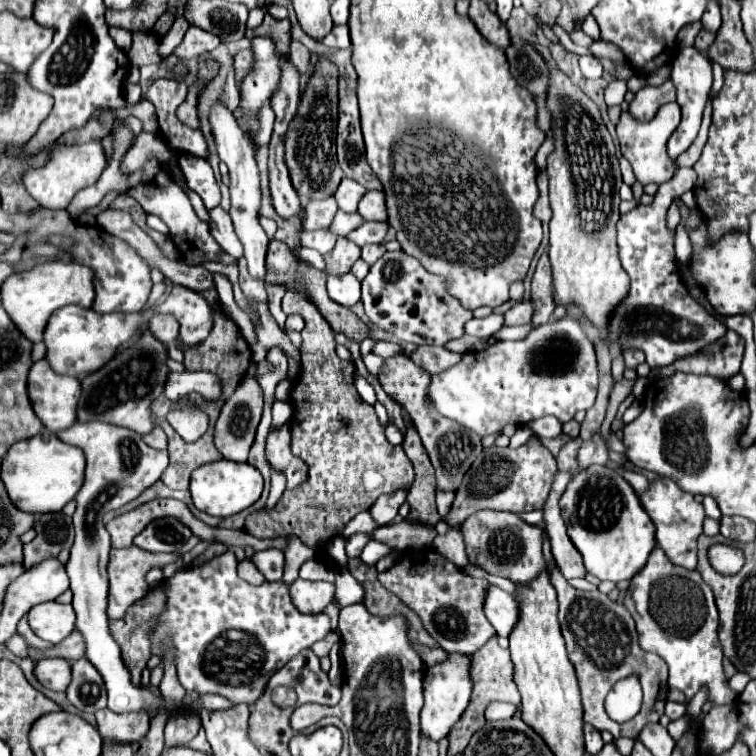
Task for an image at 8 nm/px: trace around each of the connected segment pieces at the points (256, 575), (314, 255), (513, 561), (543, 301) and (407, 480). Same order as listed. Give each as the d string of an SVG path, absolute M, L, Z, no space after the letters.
M243 559L239 563L239 575L241 575L241 579L245 579L245 581L249 581L253 585L261 585L265 581L265 577L259 573L259 569L249 559Z
M301 247L301 249L299 249L299 255L301 255L307 263L311 263L311 267L317 267L317 269L321 269L321 271L325 269L325 261L323 261L323 257L321 257L317 251Z
M477 511L461 525L467 557L473 565L479 565L487 573L507 577L515 583L527 583L545 571L545 559L541 553L543 529L527 525L515 513L505 511Z
M543 253L539 257L535 275L533 275L533 283L531 283L531 301L535 305L535 313L533 313L533 321L531 325L541 325L547 323L549 317L553 315L555 309L555 301L553 301L553 275L551 275L551 265L549 265L549 255Z
M287 291L283 297L283 313L285 315L301 315L305 319L305 329L301 331L301 373L291 385L289 403L293 407L291 417L291 451L301 457L309 467L309 479L293 491L285 491L277 505L271 511L255 511L245 519L245 531L255 537L277 537L277 535L297 535L303 543L315 545L317 541L329 539L343 529L357 513L371 509L371 505L381 495L391 495L395 491L409 491L413 485L413 465L409 463L401 445L391 445L385 437L385 429L377 419L375 409L365 403L353 385L355 365L349 361L341 361L335 355L335 339L331 325L321 317L313 303L297 295L295 291Z

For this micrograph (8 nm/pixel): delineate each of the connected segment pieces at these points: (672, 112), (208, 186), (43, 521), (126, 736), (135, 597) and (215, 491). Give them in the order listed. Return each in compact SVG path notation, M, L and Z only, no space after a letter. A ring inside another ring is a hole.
M667 103L665 107L661 107L661 111L657 111L657 115L649 123L637 121L629 111L621 113L619 123L617 123L617 137L619 137L619 143L621 143L621 153L631 163L633 173L637 177L637 181L632 186L637 205L641 195L644 193L643 185L650 183L661 185L674 176L675 165L665 155L665 145L667 145L667 139L671 137L671 133L677 129L679 121L681 121L681 109L679 109L677 103Z
M181 155L179 167L183 169L183 175L187 179L187 187L193 189L203 199L207 211L217 207L221 201L221 191L219 191L215 177L213 177L211 165L203 157Z
M63 511L37 515L33 529L37 531L35 539L23 547L27 569L37 565L41 559L57 557L61 549L73 545L73 521Z
M105 709L95 717L101 737L109 743L137 743L149 731L149 719L145 719L145 715L119 715Z
M135 545L125 547L125 549L111 549L111 559L109 559L109 607L107 607L109 619L125 619L127 609L146 595L149 586L145 581L145 575L147 575L149 569L161 568L178 559L179 556L174 553L151 553L139 549Z
M221 459L221 461L201 465L191 475L193 505L199 511L209 513L213 517L231 517L231 515L251 507L261 497L261 491L263 491L263 477L249 463L237 463L237 461Z

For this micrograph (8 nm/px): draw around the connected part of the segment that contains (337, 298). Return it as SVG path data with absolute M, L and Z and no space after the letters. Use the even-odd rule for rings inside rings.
M351 273L339 277L327 277L327 291L335 303L347 309L351 309L361 299L361 283Z

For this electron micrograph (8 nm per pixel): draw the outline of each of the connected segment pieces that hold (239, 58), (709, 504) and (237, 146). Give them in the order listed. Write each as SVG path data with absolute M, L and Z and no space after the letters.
M251 49L239 51L239 53L235 55L235 81L237 81L237 89L241 89L243 79L247 77L247 73L253 71L255 65L257 65L257 61L255 61L255 55L253 55Z
M705 497L705 499L703 499L703 507L705 507L705 515L707 515L707 517L711 517L711 519L715 519L715 521L721 519L719 505L717 505L717 501L715 501L713 497Z
M223 101L213 103L213 107L209 111L209 123L211 123L211 133L213 133L213 139L215 139L219 159L223 163L227 163L227 167L229 167L229 177L231 177L231 185L229 185L229 189L231 189L231 209L229 209L229 215L233 219L237 237L241 239L241 243L245 247L245 259L247 259L247 265L249 265L249 273L255 279L265 279L265 273L267 273L265 257L267 257L269 237L257 221L261 191L259 191L259 169L257 169L257 163L255 163L253 147L247 141L243 129L239 127L235 115L227 109L227 105Z

